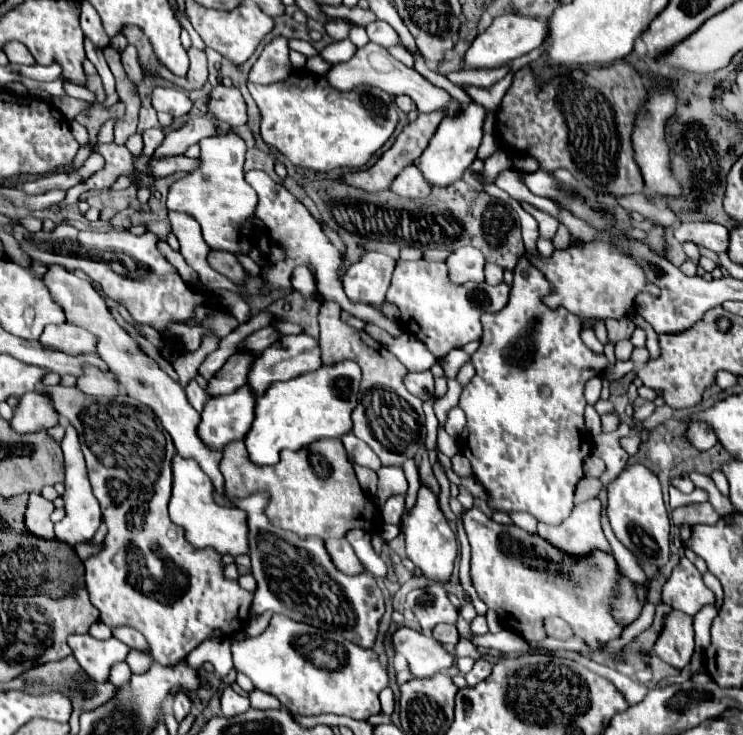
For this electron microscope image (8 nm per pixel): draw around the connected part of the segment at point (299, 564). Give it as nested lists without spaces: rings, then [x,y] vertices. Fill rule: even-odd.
[[[255,492],[247,498],[227,500],[249,514],[249,556],[251,570],[257,580],[253,610],[257,616],[261,616],[265,610],[271,610],[297,622],[307,622],[315,628],[337,632],[363,648],[373,648],[379,622],[385,614],[383,594],[373,574],[363,572],[357,576],[347,576],[331,562],[323,538],[299,538],[291,530],[273,526],[265,516],[269,492]]]

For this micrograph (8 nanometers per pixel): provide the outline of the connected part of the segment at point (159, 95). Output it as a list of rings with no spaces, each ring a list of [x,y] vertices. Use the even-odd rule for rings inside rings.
[[[153,88],[151,92],[151,104],[157,112],[169,112],[173,116],[183,116],[191,110],[193,102],[181,92],[181,90],[175,90],[175,88]]]

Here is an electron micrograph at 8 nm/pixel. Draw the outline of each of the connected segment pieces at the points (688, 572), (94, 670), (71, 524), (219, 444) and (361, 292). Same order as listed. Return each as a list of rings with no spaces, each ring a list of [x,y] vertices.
[[[683,556],[663,584],[661,600],[673,610],[693,616],[705,604],[715,604],[715,594],[703,584],[701,572]]]
[[[89,634],[71,635],[68,644],[80,666],[97,682],[107,682],[109,668],[129,654],[129,646],[117,638],[95,640]]]
[[[67,424],[67,428],[65,428],[61,448],[63,448],[63,454],[65,454],[65,494],[63,494],[63,500],[65,500],[67,516],[59,524],[55,524],[55,536],[59,540],[67,542],[69,546],[75,546],[75,544],[87,542],[95,536],[99,522],[101,522],[101,508],[99,508],[97,498],[91,492],[91,484],[89,484],[87,468],[85,468],[85,458],[83,458],[83,452],[81,452],[75,428],[71,424]]]
[[[245,384],[239,390],[215,396],[205,404],[199,424],[199,436],[213,450],[221,450],[233,440],[245,438],[255,418],[255,392]]]
[[[367,252],[359,262],[355,262],[345,278],[343,290],[353,302],[361,304],[381,304],[395,270],[395,260],[381,252]]]

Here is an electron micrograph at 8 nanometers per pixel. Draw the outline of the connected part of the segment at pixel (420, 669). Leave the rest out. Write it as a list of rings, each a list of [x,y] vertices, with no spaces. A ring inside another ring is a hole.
[[[399,628],[393,634],[393,644],[399,654],[409,660],[415,678],[431,678],[453,664],[453,654],[441,642],[411,628]]]

